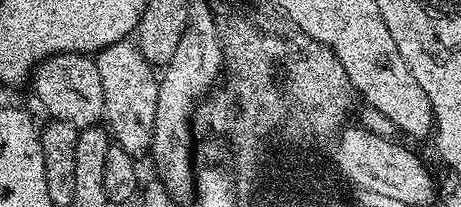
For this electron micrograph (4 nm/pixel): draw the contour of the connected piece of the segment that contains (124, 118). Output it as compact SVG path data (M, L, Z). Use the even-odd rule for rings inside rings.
M120 39L115 41L115 45L107 45L103 50L96 52L95 58L99 78L103 80L103 119L112 142L124 149L128 155L141 157L141 154L144 151L146 154L153 145L155 105L159 101L158 72L154 64L145 60L136 42L129 39Z

